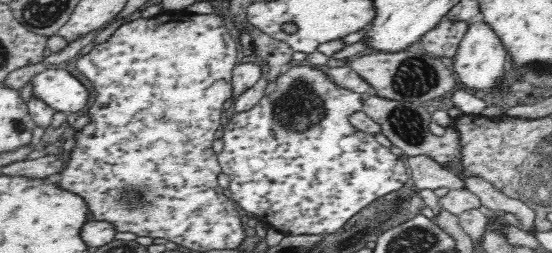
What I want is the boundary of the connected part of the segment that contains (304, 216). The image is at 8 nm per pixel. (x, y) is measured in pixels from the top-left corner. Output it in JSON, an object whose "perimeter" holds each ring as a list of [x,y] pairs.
{"perimeter":[[[293,66],[286,73],[278,75],[274,81],[267,86],[265,97],[252,109],[238,113],[235,111],[223,134],[223,151],[217,153],[217,160],[221,165],[222,172],[229,175],[231,182],[227,193],[234,198],[238,204],[247,213],[253,213],[262,218],[267,226],[274,230],[282,232],[284,236],[288,235],[320,235],[320,233],[334,233],[338,229],[342,229],[342,225],[354,217],[361,209],[364,209],[370,203],[383,195],[390,194],[400,189],[408,181],[408,168],[400,156],[396,156],[390,148],[381,145],[376,141],[374,135],[366,132],[360,132],[354,127],[349,120],[349,115],[355,111],[360,111],[364,96],[360,96],[352,91],[341,89],[334,84],[325,71],[314,66]]]}

